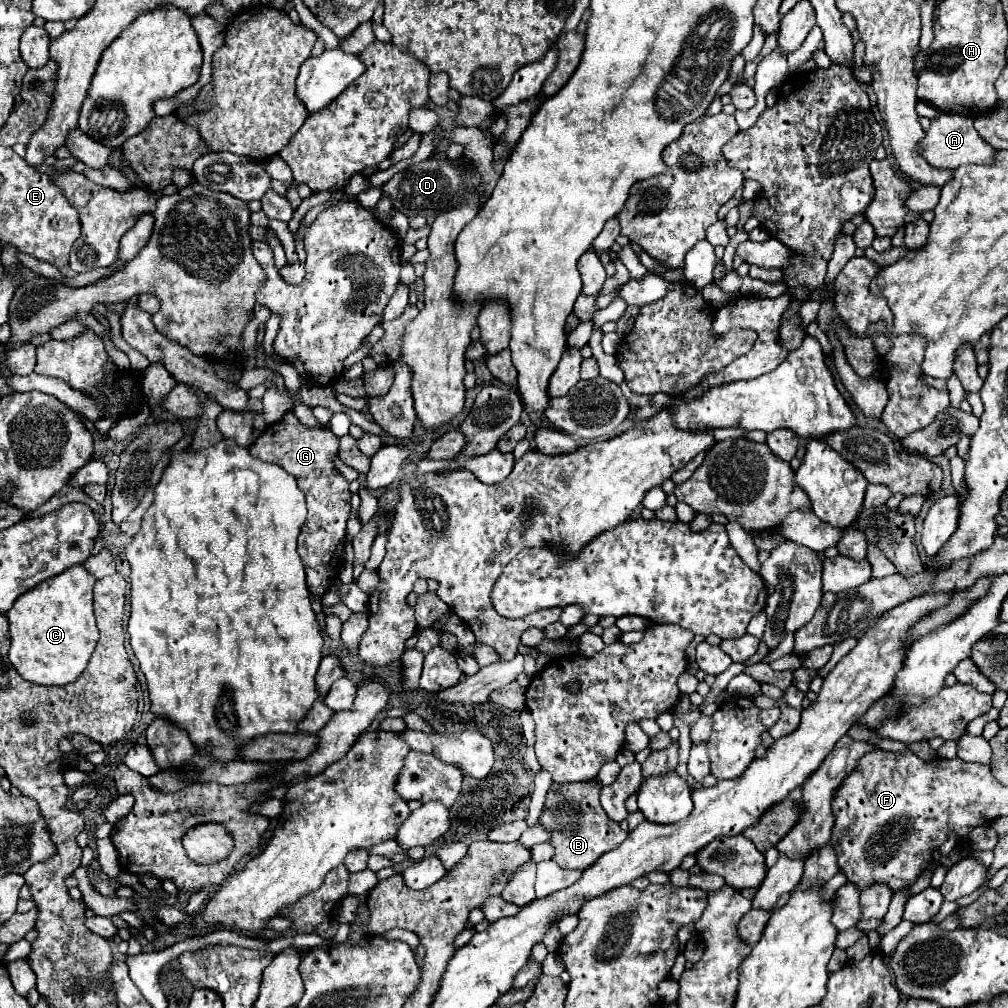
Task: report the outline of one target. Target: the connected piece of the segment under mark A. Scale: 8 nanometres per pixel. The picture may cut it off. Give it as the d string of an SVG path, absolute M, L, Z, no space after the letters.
M942 113L942 117L932 121L930 129L926 131L926 137L922 139L922 149L924 151L920 151L920 153L924 155L924 159L932 167L940 167L940 169L956 169L960 165L970 165L970 163L992 165L994 155L996 155L996 149L992 145L988 145L980 137L980 133L974 129L972 119L954 115L954 113Z

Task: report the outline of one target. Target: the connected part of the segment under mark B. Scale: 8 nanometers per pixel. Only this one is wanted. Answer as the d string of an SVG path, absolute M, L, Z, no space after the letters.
M596 781L554 785L546 795L546 807L542 811L540 823L552 833L550 843L556 847L554 861L562 869L588 869L600 855L618 847L628 835L618 823L610 821L602 809L600 787L596 787Z

